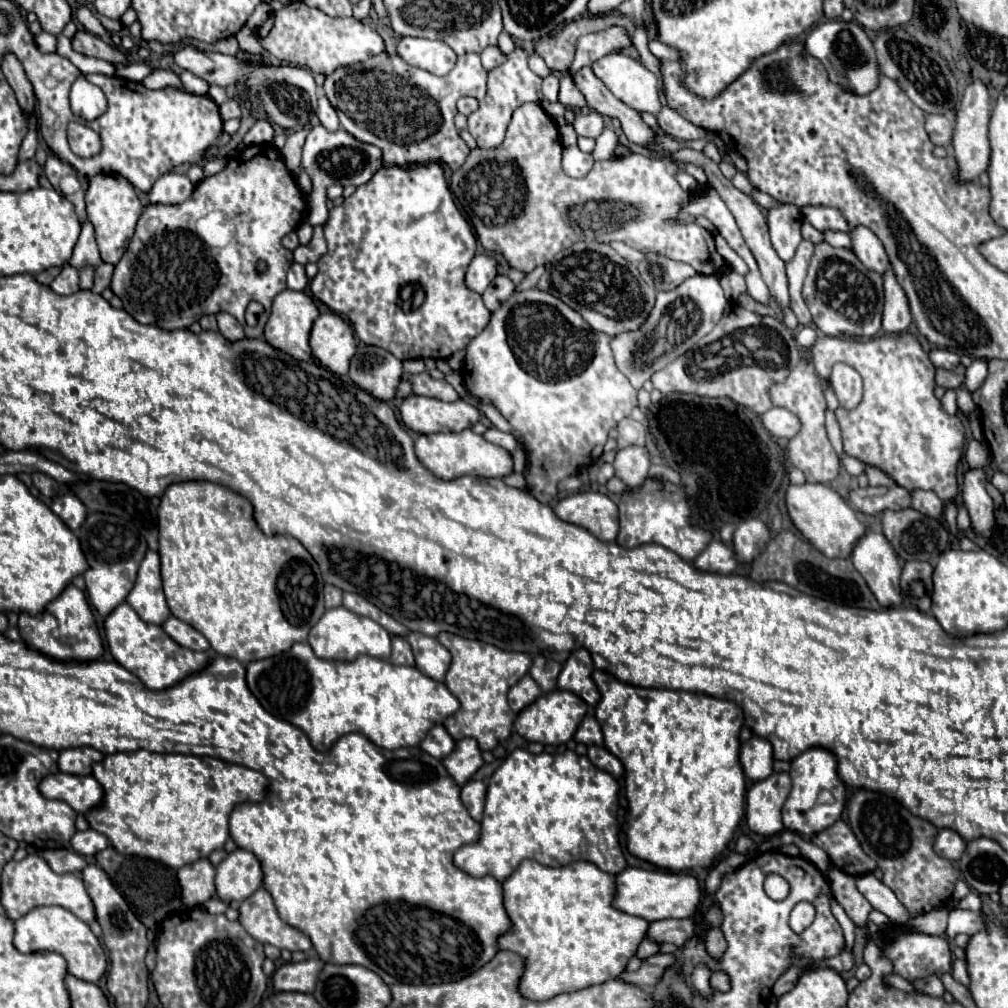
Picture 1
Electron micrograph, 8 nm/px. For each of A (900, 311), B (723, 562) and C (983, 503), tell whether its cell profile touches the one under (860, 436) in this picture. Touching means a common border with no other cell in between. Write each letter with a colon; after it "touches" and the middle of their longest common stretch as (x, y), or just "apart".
A: touches (894, 333)
B: apart
C: touches (959, 486)

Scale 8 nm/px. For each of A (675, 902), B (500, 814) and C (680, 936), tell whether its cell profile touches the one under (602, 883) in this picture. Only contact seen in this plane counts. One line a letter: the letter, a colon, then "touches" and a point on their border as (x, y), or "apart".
A: touches (622, 910)
B: touches (560, 865)
C: touches (646, 929)

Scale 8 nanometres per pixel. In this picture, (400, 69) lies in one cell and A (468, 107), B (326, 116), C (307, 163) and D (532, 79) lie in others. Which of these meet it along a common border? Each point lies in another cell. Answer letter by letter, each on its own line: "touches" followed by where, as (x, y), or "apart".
A: touches (463, 96)
B: touches (332, 106)
C: touches (364, 142)
D: touches (486, 92)

